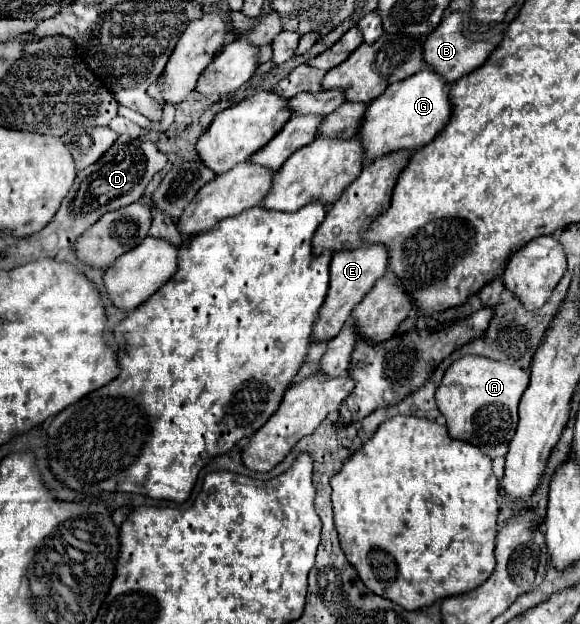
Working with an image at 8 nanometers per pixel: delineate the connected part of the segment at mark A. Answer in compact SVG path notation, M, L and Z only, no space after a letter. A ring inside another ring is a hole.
M465 355L445 371L443 381L435 393L435 401L447 419L449 435L473 445L479 443L479 449L493 459L507 453L509 439L517 427L517 405L527 385L529 373L517 365L479 355Z

